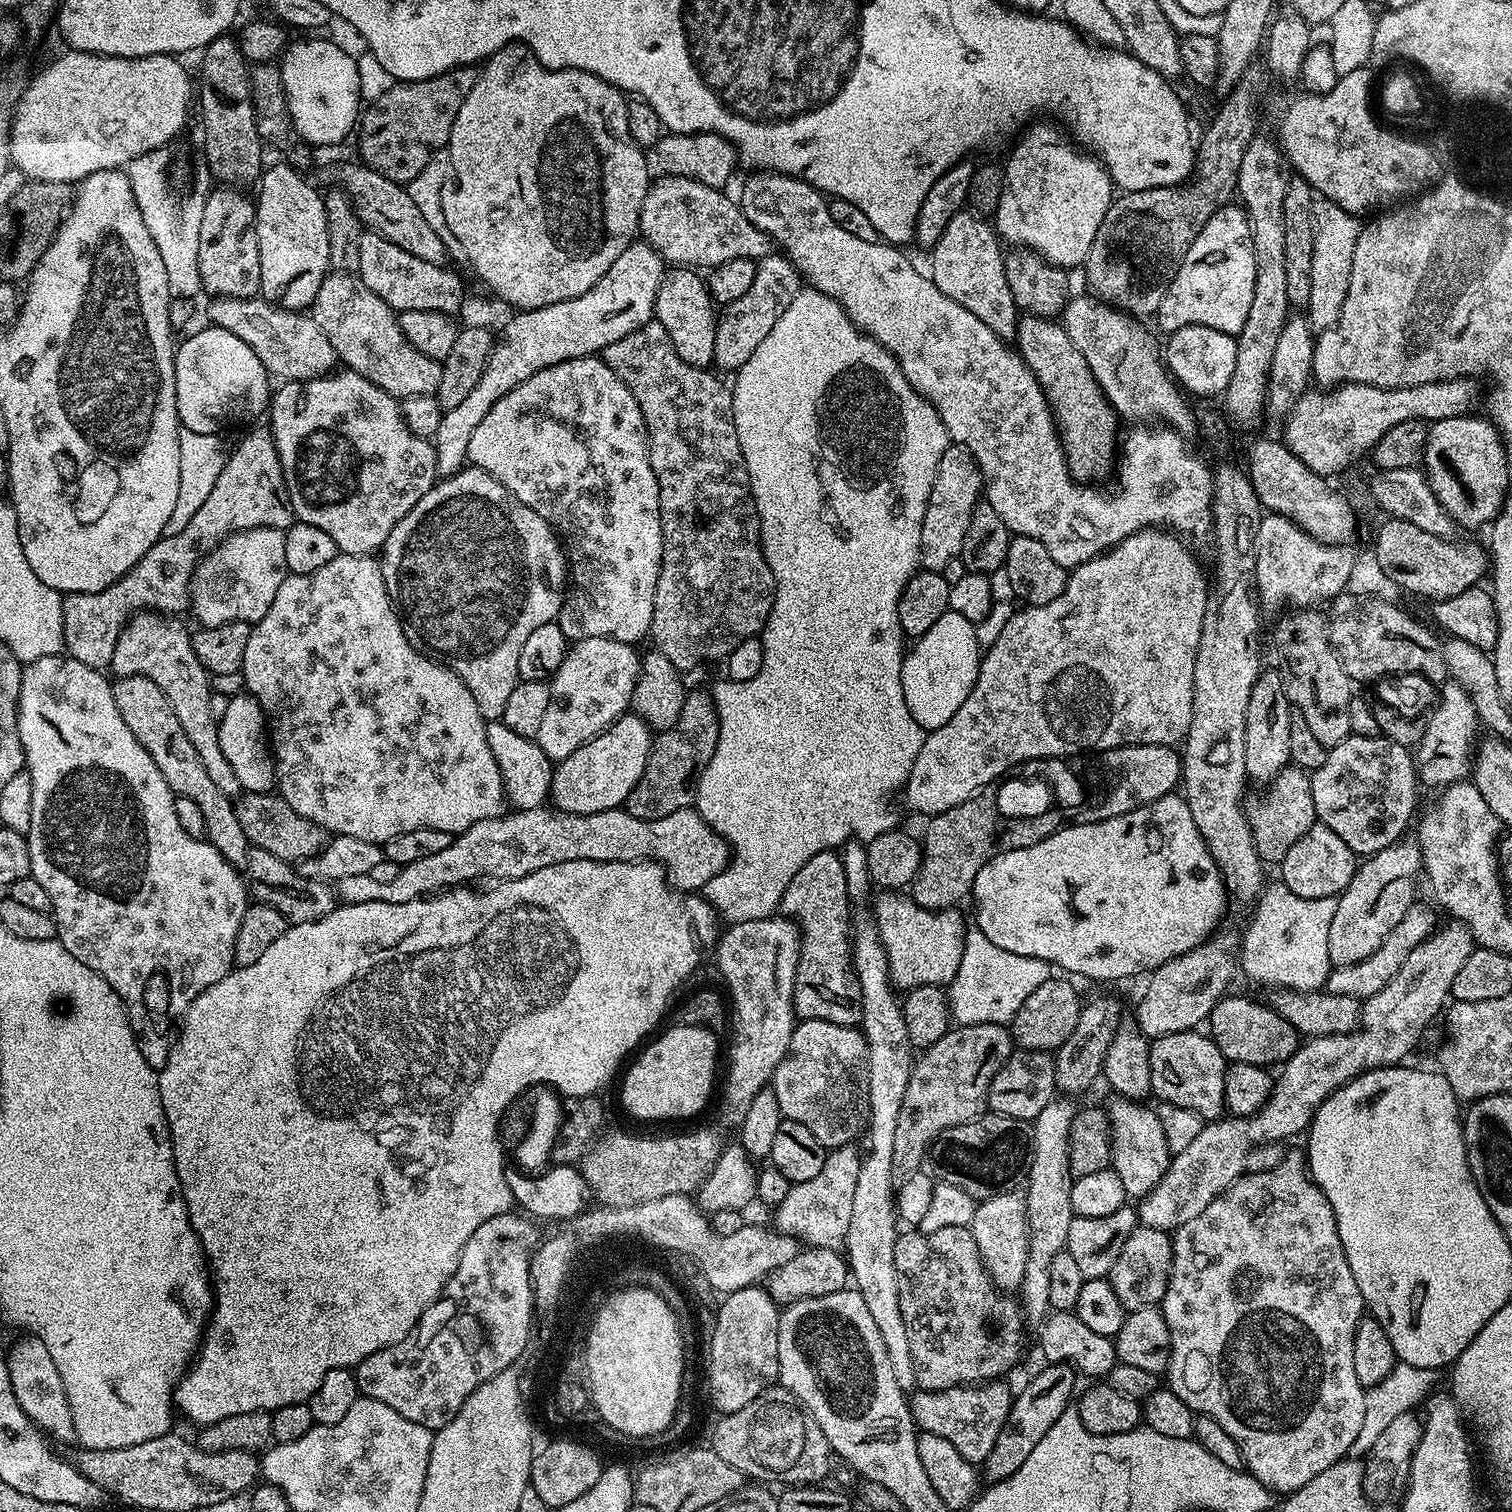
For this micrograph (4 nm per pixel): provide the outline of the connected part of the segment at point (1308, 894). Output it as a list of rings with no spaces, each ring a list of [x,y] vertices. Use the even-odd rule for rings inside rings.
[[[1317,822],[1313,824],[1311,830],[1302,834],[1302,838],[1298,838],[1298,842],[1294,842],[1294,846],[1290,846],[1286,858],[1282,858],[1279,862],[1278,871],[1280,871],[1279,879],[1294,894],[1298,894],[1298,898],[1330,898],[1331,896],[1339,897],[1340,893],[1348,889],[1357,867],[1358,857],[1350,850],[1350,846],[1346,846],[1346,842],[1342,842],[1342,838],[1334,834],[1334,830]]]

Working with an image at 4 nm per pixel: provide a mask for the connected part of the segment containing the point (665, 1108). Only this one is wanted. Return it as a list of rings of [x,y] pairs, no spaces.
[[[679,1022],[673,1024],[673,1028],[652,1038],[657,1040],[649,1039],[639,1049],[637,1060],[629,1066],[628,1073],[627,1068],[623,1073],[620,1096],[624,1099],[624,1108],[640,1120],[684,1120],[687,1116],[696,1116],[712,1096],[712,1083],[715,1080],[717,1083],[717,1033],[709,1028]]]

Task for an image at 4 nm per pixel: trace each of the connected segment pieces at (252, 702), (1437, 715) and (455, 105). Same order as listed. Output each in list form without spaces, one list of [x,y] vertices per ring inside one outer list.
[[[247,694],[233,695],[226,712],[218,716],[218,723],[218,740],[222,742],[222,752],[234,769],[241,789],[245,793],[272,792],[276,788],[276,761],[270,747],[268,722],[259,702]]]
[[[1445,683],[1439,689],[1439,703],[1432,708],[1426,721],[1425,734],[1414,752],[1419,783],[1435,790],[1461,783],[1474,763],[1474,745],[1478,740],[1476,731],[1482,728],[1480,715],[1470,694],[1458,683]]]
[[[465,66],[451,68],[434,78],[396,82],[380,98],[371,101],[359,117],[359,159],[395,184],[411,185],[411,180],[423,174],[432,155],[439,148],[440,151],[447,149],[454,118],[477,75],[475,67]]]

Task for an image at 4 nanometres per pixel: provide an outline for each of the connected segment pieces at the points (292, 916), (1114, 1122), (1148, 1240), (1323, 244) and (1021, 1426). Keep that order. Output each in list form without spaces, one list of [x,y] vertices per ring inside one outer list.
[[[249,847],[248,861],[242,866],[243,875],[246,877],[246,887],[250,893],[251,899],[257,904],[274,906],[282,918],[286,918],[289,925],[305,924],[306,922],[318,922],[318,918],[326,918],[326,914],[333,912],[338,907],[338,896],[335,891],[332,892],[327,883],[322,880],[311,880],[309,876],[304,876],[289,861],[278,858],[270,854],[270,850]]]
[[[1116,1098],[1112,1105],[1107,1105],[1108,1126],[1112,1129],[1112,1171],[1118,1174],[1118,1178],[1122,1178],[1122,1186],[1124,1187],[1125,1197],[1143,1198],[1148,1195],[1150,1190],[1154,1190],[1154,1186],[1158,1186],[1158,1182],[1166,1174],[1168,1165],[1172,1163],[1173,1152],[1169,1150],[1166,1142],[1166,1134],[1162,1131],[1162,1122],[1158,1122],[1158,1114],[1155,1107],[1149,1106],[1144,1102],[1134,1100],[1126,1100]]]
[[[1138,1226],[1126,1238],[1118,1262],[1114,1262],[1112,1273],[1106,1279],[1114,1286],[1118,1302],[1122,1302],[1125,1313],[1159,1305],[1164,1299],[1172,1277],[1172,1236],[1162,1228]]]
[[[1317,199],[1314,210],[1314,258],[1310,258],[1310,298],[1306,305],[1309,324],[1317,333],[1333,328],[1338,322],[1342,302],[1350,286],[1354,246],[1358,246],[1358,234],[1362,224],[1353,213],[1347,212],[1333,200]]]
[[[1049,1363],[1044,1367],[1048,1368],[1042,1369],[1021,1392],[1015,1393],[1012,1410],[1003,1430],[998,1434],[998,1442],[994,1442],[994,1450],[990,1450],[982,1465],[983,1475],[988,1475],[989,1481],[1010,1478],[1010,1474],[1014,1474],[1014,1470],[1018,1470],[1018,1466],[1022,1466],[1022,1462],[1030,1458],[1034,1446],[1038,1446],[1038,1442],[1046,1438],[1046,1430],[1050,1430],[1050,1426],[1054,1426],[1054,1422],[1058,1422],[1058,1418],[1069,1411],[1070,1401],[1077,1391],[1076,1380],[1078,1381],[1073,1365]]]

